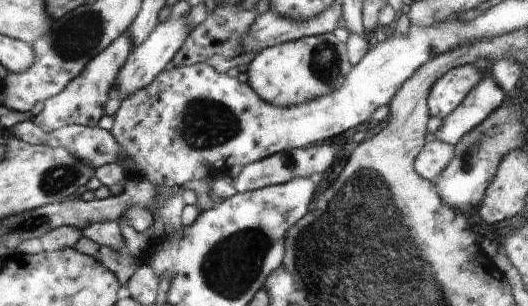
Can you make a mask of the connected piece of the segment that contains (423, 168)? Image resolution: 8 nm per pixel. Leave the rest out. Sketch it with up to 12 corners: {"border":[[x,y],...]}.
{"border":[[430,136],[414,168],[434,182],[454,155],[451,144]]}

